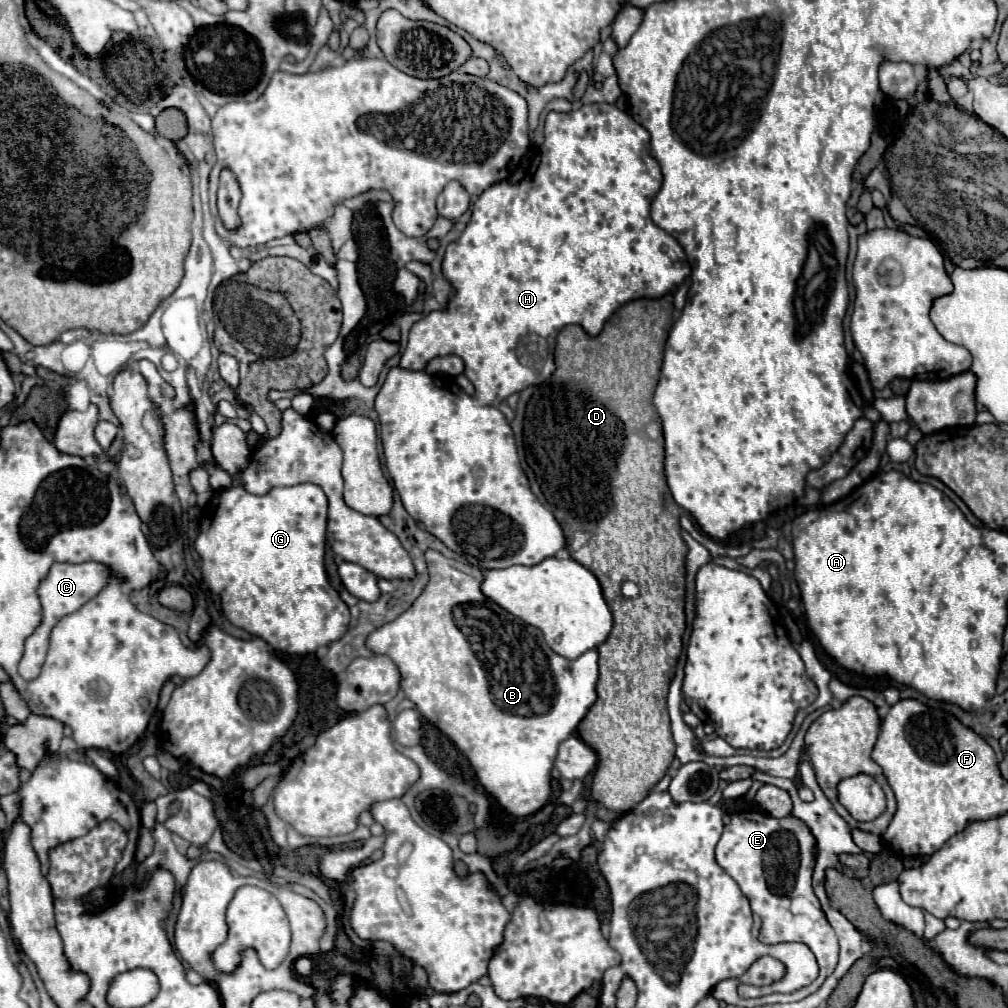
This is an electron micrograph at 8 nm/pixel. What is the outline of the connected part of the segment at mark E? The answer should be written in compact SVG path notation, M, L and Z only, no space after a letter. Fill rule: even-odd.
M757 808L735 812L731 814L731 822L725 826L723 836L715 848L715 860L739 884L739 888L751 902L751 910L761 916L763 926L759 932L759 942L763 944L803 942L817 958L819 976L809 986L791 994L769 994L765 998L745 1000L737 994L739 982L763 986L763 958L759 958L741 978L719 982L711 992L713 998L733 1006L763 1006L773 1002L795 1002L813 994L823 984L823 980L835 970L839 944L811 888L811 872L815 864L815 840L809 828L795 816L773 818Z

